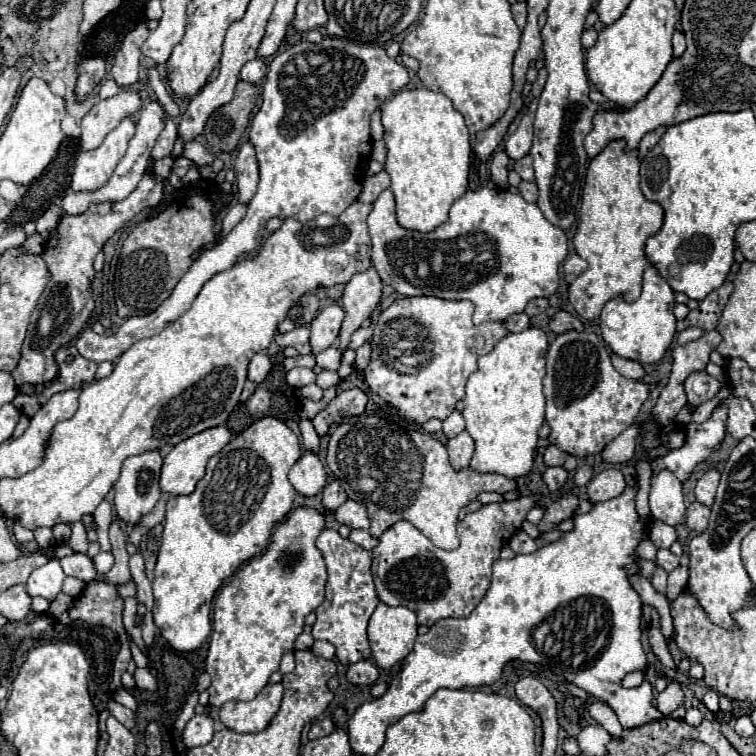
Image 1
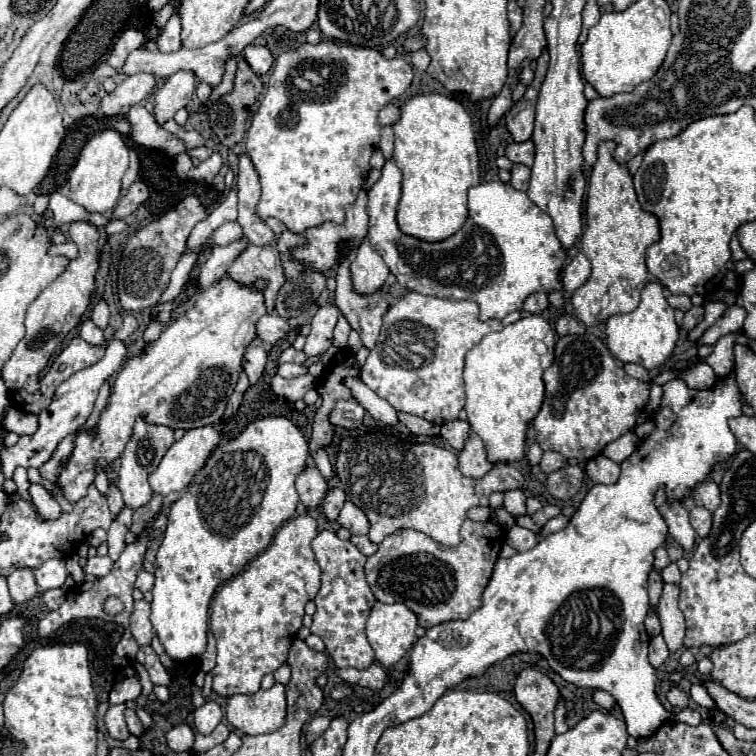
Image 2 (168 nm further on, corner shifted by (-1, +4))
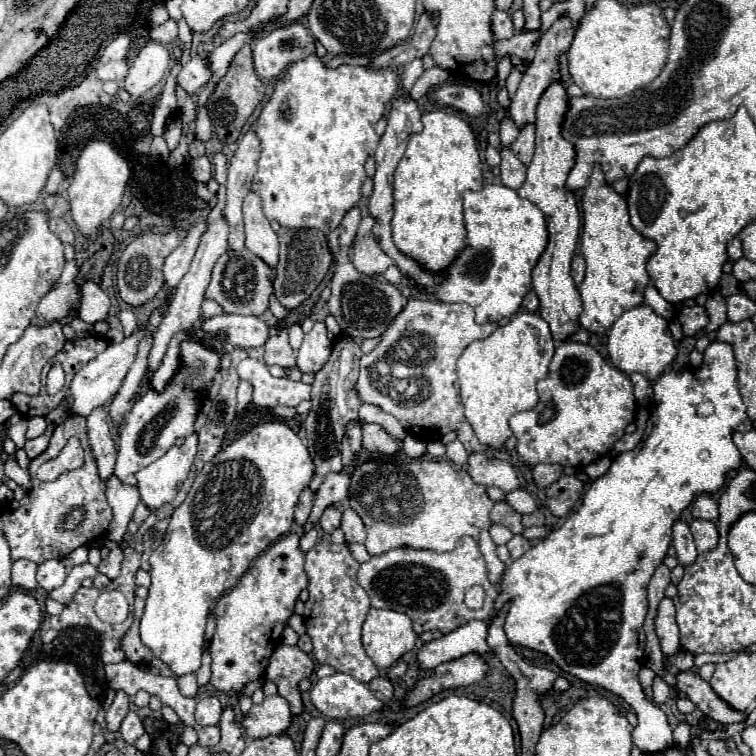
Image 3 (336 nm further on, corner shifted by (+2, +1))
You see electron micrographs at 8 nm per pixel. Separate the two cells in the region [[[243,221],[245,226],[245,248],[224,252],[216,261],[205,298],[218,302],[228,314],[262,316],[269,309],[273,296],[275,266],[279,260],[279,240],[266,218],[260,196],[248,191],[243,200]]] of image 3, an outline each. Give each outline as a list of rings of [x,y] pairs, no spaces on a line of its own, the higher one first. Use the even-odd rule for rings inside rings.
[[[248,191],[243,200],[243,221],[245,226],[245,247],[268,263],[276,275],[275,266],[279,260],[279,240],[266,218],[260,196]]]
[[[248,248],[224,252],[216,261],[205,298],[218,302],[228,314],[262,316],[273,296],[273,270]]]

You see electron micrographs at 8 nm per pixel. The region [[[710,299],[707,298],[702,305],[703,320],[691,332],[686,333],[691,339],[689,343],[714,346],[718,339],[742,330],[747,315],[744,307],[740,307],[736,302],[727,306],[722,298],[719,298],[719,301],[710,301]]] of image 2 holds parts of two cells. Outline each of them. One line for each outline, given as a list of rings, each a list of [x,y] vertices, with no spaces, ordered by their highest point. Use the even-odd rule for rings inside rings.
[[[707,298],[706,302],[702,305],[704,307],[703,320],[701,320],[701,322],[694,327],[691,332],[686,333],[686,336],[691,339],[689,340],[689,343],[699,341],[700,337],[703,336],[703,333],[715,325],[716,321],[722,317],[723,312],[728,308],[722,298],[719,298],[719,301],[710,301],[710,299],[711,298]]]
[[[735,302],[731,306],[728,306],[727,310],[723,312],[722,317],[716,321],[715,325],[707,329],[699,341],[695,342],[700,345],[714,346],[718,339],[723,338],[728,334],[735,334],[742,330],[744,321],[746,319],[747,312],[744,307],[740,307]]]

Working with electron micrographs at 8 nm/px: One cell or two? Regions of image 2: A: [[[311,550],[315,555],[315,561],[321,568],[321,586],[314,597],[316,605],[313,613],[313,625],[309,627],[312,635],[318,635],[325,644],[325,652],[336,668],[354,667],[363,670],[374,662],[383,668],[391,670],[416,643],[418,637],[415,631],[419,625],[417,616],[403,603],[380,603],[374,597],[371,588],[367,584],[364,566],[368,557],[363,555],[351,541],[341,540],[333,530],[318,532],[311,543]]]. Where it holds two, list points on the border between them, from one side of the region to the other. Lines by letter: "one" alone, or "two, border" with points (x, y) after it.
A: two, border (376, 600), (372, 604), (365, 622), (366, 639), (372, 648), (376, 661)

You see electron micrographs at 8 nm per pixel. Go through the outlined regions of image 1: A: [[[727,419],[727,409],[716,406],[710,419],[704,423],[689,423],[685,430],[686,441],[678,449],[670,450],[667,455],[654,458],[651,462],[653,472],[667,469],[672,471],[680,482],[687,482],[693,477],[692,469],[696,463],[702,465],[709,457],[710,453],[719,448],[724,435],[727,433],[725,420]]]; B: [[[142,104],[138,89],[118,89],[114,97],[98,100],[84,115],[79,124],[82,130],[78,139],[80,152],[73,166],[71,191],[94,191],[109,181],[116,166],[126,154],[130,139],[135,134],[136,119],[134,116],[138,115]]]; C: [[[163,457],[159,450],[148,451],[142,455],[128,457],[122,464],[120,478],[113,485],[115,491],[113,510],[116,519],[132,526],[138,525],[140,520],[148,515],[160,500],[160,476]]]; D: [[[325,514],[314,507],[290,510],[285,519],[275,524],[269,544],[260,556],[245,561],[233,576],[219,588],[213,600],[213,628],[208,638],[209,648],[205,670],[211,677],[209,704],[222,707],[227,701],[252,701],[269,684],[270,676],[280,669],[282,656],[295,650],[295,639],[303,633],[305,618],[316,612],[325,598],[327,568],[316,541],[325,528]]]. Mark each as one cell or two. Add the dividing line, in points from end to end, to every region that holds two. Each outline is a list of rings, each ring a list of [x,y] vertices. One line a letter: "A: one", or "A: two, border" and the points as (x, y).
A: one
B: two, border (133, 117), (130, 115), (126, 116), (98, 146), (80, 151)
C: one
D: one

